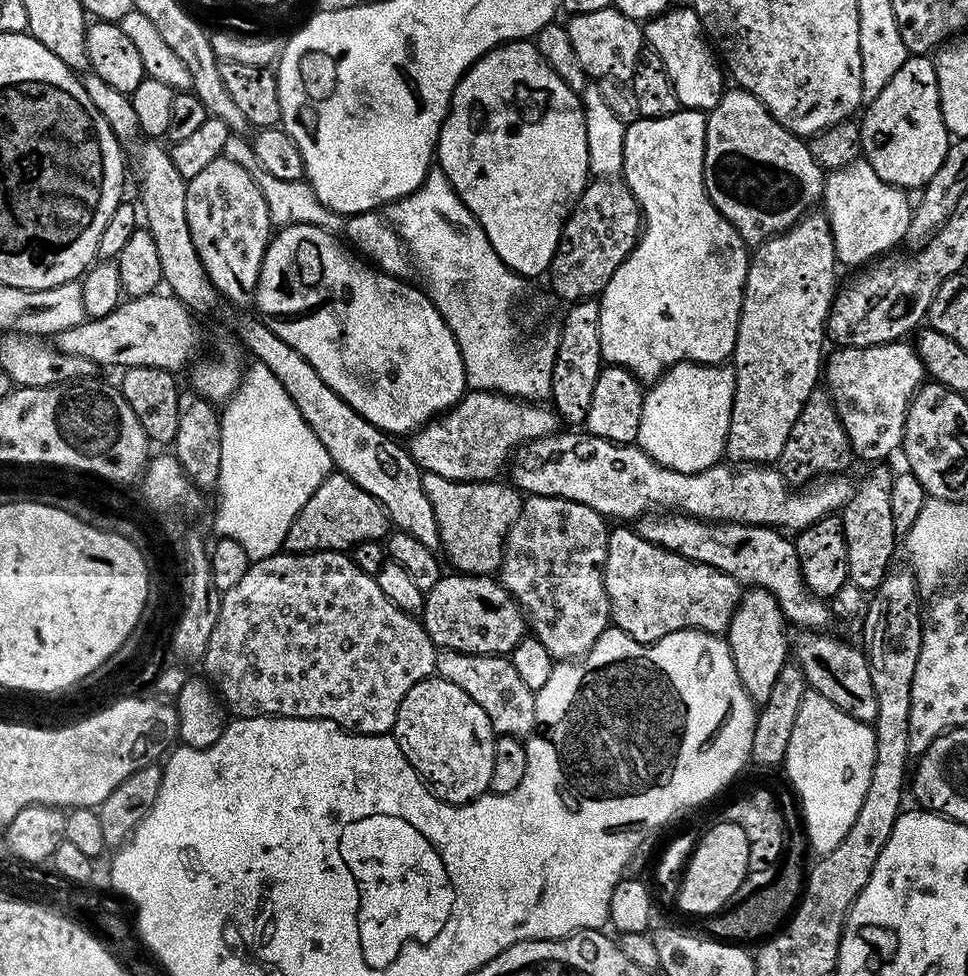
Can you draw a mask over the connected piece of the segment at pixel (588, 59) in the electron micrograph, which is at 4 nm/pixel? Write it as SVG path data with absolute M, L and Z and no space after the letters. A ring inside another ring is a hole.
M615 7L591 12L585 16L576 14L573 15L571 19L572 21L567 21L566 27L568 29L568 37L574 46L574 54L578 58L581 70L583 70L589 78L596 82L602 80L631 81L632 75L636 72L636 67L640 61L640 56L646 50L645 29L643 32L643 30L640 29L643 27L641 27L636 20L626 18L626 14L617 12Z

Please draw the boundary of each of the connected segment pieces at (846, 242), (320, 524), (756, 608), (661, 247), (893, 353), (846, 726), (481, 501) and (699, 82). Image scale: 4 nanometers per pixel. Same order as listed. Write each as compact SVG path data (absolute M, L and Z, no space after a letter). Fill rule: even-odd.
M857 162L833 171L826 180L826 201L828 209L826 215L832 226L832 237L836 243L836 258L841 265L844 264L851 270L860 270L881 258L887 257L914 228L914 208L908 205L908 200L903 191L892 185L882 182L878 174L867 162Z
M334 474L320 487L318 494L306 502L306 510L302 510L294 526L290 526L284 548L298 556L306 556L310 552L343 553L344 548L348 550L360 544L383 541L389 532L388 513L376 499L348 477Z
M753 587L743 593L740 607L736 609L736 614L732 618L732 627L726 636L736 663L738 678L746 694L752 699L752 703L757 706L770 702L770 694L774 694L778 674L782 674L784 667L790 663L790 640L788 644L784 623L786 617L776 598L771 593L765 592L763 588Z
M681 110L674 113L672 116L667 116L661 120L646 120L639 119L634 124L627 125L626 128L626 150L624 151L624 174L622 177L623 183L628 183L628 188L632 191L632 196L634 199L640 203L639 211L642 213L642 235L635 241L634 247L629 251L627 258L618 266L618 270L614 274L614 278L611 282L604 287L602 295L599 297L600 301L600 313L602 314L602 322L600 323L600 337L602 338L602 354L604 355L604 363L608 366L619 366L622 368L627 368L629 372L632 372L641 381L656 382L661 379L669 370L691 362L696 366L720 366L723 365L723 360L731 361L736 355L736 343L740 337L740 319L744 313L744 292L748 289L748 269L750 267L750 252L746 247L744 239L740 237L739 230L732 225L725 218L725 216L719 212L719 210L714 206L714 202L710 198L710 194L706 190L706 182L704 181L704 163L706 162L706 138L708 137L708 117L702 111L700 112L687 112L687 110Z
M897 342L882 348L846 348L827 361L826 384L828 380L832 387L831 399L848 432L853 453L864 460L884 460L903 449L908 410L926 384L919 351L906 345Z
M810 694L802 702L802 706L798 710L798 718L794 722L794 734L790 734L790 746L788 753L782 765L783 771L788 771L788 780L792 783L792 788L796 791L796 796L800 799L800 808L804 811L804 824L808 828L813 828L816 832L840 832L851 828L854 821L858 818L858 814L862 810L862 806L866 802L868 791L871 788L872 776L875 774L876 766L876 733L871 727L868 728L860 720L855 720L852 716L847 716L843 707L837 706L827 695Z
M428 474L423 477L424 493L430 498L431 515L436 516L440 540L460 574L484 574L488 559L503 549L508 529L520 517L522 496L515 487L503 488L495 483L460 483L444 476Z
M678 8L669 10L663 16L657 16L655 20L651 21L651 47L663 55L664 65L670 74L672 83L676 85L676 96L680 99L681 105L688 106L692 96L719 98L726 91L726 85L724 85L726 72L718 63L717 53L714 51L710 40L710 45L708 45L708 40L704 37L704 28L706 32L705 21L703 24L699 14L691 12L688 8ZM711 47L714 53L712 53ZM716 60L718 65L716 65Z

